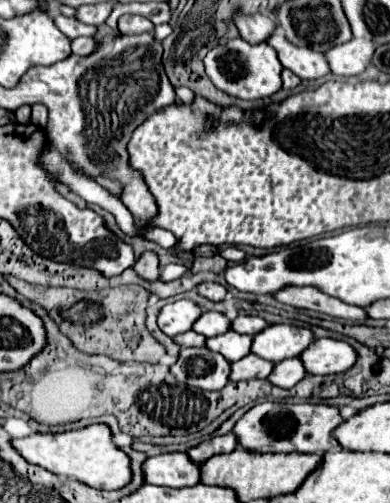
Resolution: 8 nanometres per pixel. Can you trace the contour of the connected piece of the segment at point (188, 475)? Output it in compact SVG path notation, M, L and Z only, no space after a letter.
M160 453L142 463L144 481L164 487L192 487L200 481L200 469L186 453Z

